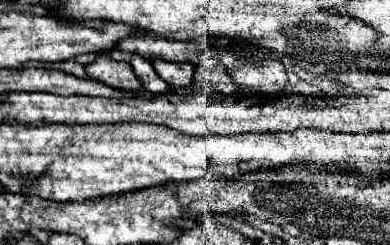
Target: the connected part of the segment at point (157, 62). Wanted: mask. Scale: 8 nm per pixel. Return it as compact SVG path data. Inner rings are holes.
M154 58L154 68L164 82L172 88L186 88L194 80L194 64L190 62L168 62L162 58Z

